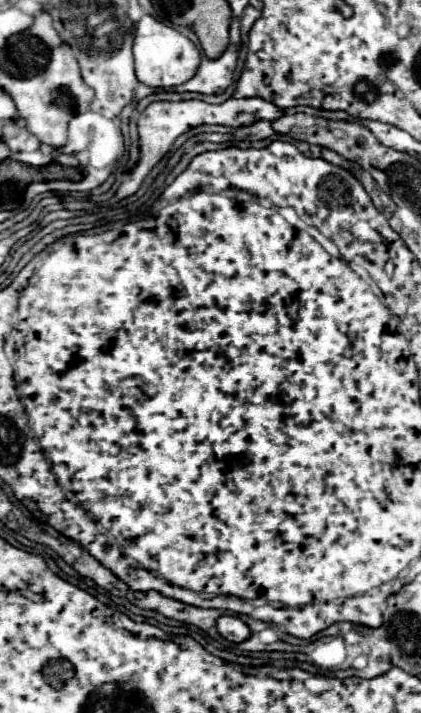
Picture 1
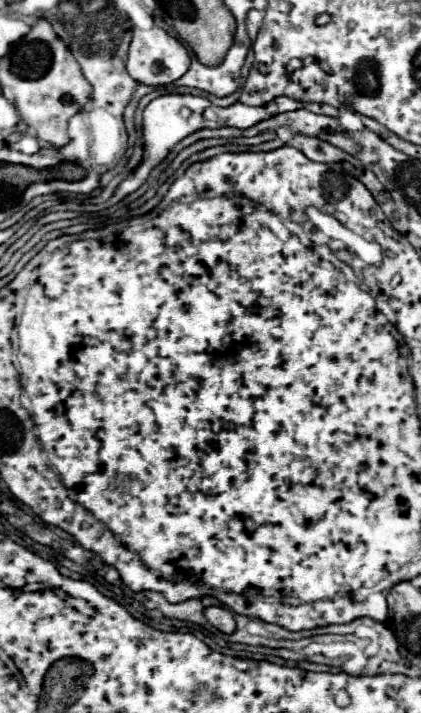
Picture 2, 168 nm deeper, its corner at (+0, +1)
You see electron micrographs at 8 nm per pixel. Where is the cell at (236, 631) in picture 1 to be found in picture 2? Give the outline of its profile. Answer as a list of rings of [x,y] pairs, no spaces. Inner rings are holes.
[[[212,606],[212,608],[206,608],[206,618],[208,622],[218,628],[220,632],[224,634],[232,634],[236,632],[236,620],[234,620],[234,614],[222,606]]]

